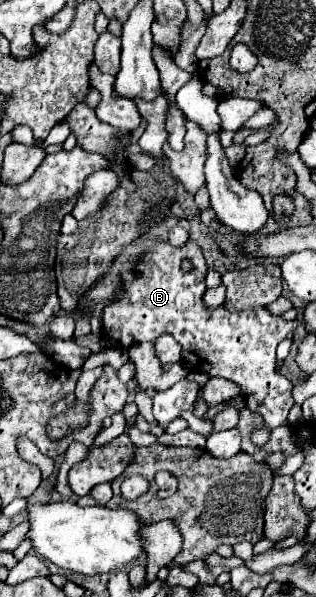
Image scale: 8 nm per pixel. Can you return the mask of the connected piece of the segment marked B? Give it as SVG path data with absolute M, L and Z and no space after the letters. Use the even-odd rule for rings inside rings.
M156 242L152 252L148 252L140 262L138 262L140 272L130 274L124 272L124 290L122 298L116 304L106 306L102 314L102 324L104 324L104 336L106 342L114 348L130 348L138 342L144 340L154 340L160 334L172 334L174 340L182 346L182 362L196 372L208 372L210 376L220 376L232 380L246 398L256 396L256 408L250 408L254 414L260 414L264 420L264 426L260 430L252 432L252 442L256 446L264 446L270 440L272 428L278 424L286 424L288 412L294 406L292 398L292 382L286 376L280 376L276 370L276 346L296 328L294 322L286 322L280 316L272 316L266 308L254 308L250 312L230 312L224 306L218 310L208 310L204 306L204 278L208 272L208 266L204 262L204 256L195 242L187 242L180 248L174 248L170 244ZM182 260L188 260L192 264L190 272L182 272Z

